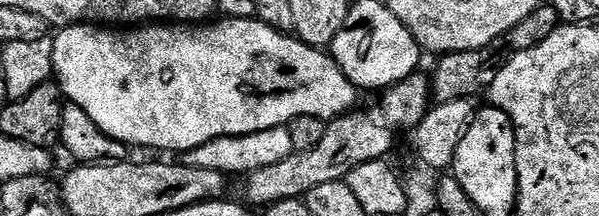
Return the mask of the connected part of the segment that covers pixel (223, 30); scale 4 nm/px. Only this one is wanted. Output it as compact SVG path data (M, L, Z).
M223 18L219 22L212 21L207 24L143 24L138 28L104 28L99 24L76 24L64 26L54 35L55 39L55 73L59 86L63 89L66 101L73 106L85 108L101 128L109 136L113 136L118 142L126 142L128 147L152 146L155 150L196 150L201 144L212 142L215 138L236 138L242 134L253 132L265 132L269 128L286 126L297 116L317 116L324 120L338 118L340 114L348 113L356 109L355 94L357 88L339 69L339 65L320 47L310 46L300 42L290 33L274 30L261 21L254 18L237 20L236 18Z

